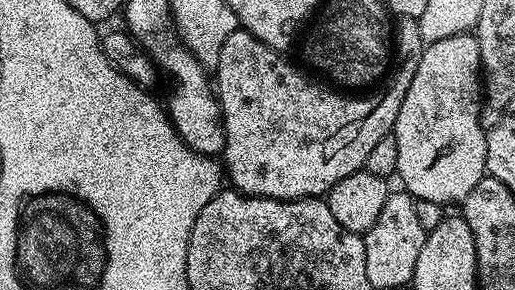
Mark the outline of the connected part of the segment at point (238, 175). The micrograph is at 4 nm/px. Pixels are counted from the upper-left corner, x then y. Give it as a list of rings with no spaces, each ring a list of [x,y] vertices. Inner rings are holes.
[[[399,17],[396,22],[396,54],[402,57],[402,63],[398,66],[398,71],[394,74],[394,83],[379,96],[374,102],[374,107],[367,114],[362,114],[359,118],[354,118],[350,122],[350,118],[346,114],[342,114],[342,98],[337,94],[337,89],[329,90],[326,86],[317,86],[310,78],[305,78],[296,67],[290,62],[285,62],[283,55],[279,51],[272,49],[268,44],[264,44],[260,40],[256,40],[256,36],[252,36],[248,31],[239,28],[236,32],[232,32],[232,36],[228,36],[228,40],[224,40],[224,49],[220,52],[220,60],[216,67],[216,93],[218,95],[218,105],[222,107],[222,126],[226,129],[226,146],[223,148],[221,157],[226,158],[224,161],[224,170],[228,175],[228,182],[233,189],[240,194],[245,194],[247,198],[275,198],[276,200],[296,200],[297,198],[322,198],[329,194],[330,189],[340,180],[344,180],[344,176],[352,176],[356,171],[363,169],[368,160],[368,155],[372,153],[372,147],[385,138],[391,137],[394,125],[396,124],[396,116],[400,116],[400,104],[404,104],[404,96],[408,92],[408,84],[412,84],[412,76],[416,76],[416,68],[420,68],[420,56],[424,49],[424,41],[421,36],[421,30],[418,27],[417,18]]]

